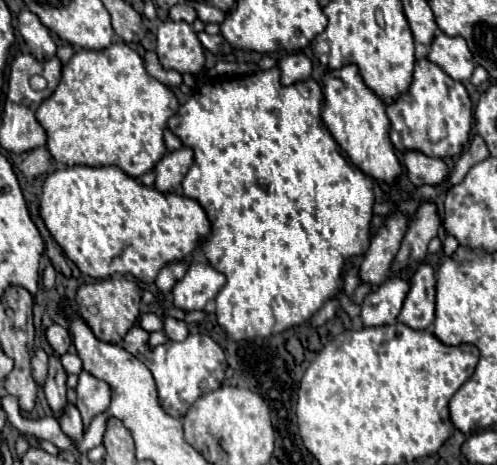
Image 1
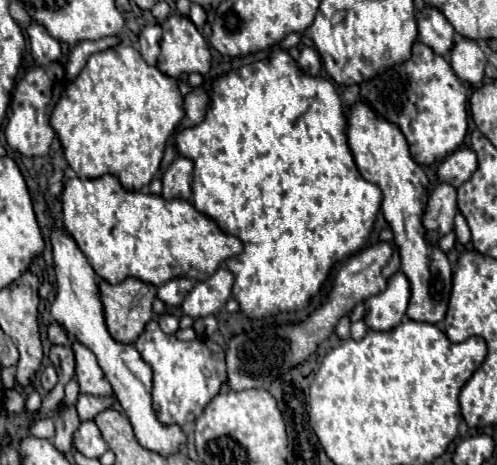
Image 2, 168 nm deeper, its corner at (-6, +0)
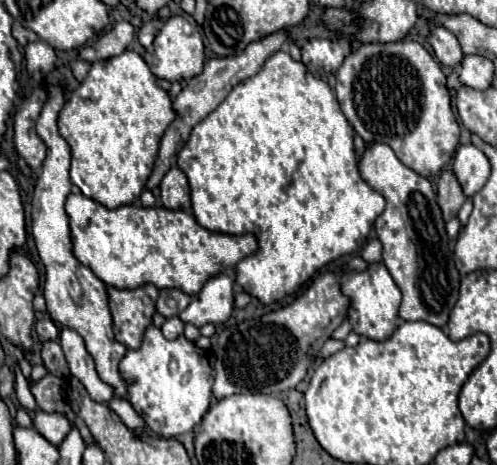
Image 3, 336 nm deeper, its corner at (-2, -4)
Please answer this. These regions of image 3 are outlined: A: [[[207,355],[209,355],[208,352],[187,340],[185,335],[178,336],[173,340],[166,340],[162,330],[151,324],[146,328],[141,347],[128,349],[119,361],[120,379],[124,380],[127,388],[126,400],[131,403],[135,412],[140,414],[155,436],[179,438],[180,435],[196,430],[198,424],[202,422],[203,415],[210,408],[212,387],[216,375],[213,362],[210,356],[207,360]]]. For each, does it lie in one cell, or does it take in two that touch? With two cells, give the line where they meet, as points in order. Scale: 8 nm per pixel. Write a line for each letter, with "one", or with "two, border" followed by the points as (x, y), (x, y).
A: one

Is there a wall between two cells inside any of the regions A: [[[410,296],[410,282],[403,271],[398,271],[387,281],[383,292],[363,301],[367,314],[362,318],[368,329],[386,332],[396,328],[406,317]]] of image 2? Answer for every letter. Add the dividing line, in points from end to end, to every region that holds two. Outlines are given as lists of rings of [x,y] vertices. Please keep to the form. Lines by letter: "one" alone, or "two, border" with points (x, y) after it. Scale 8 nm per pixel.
A: one

